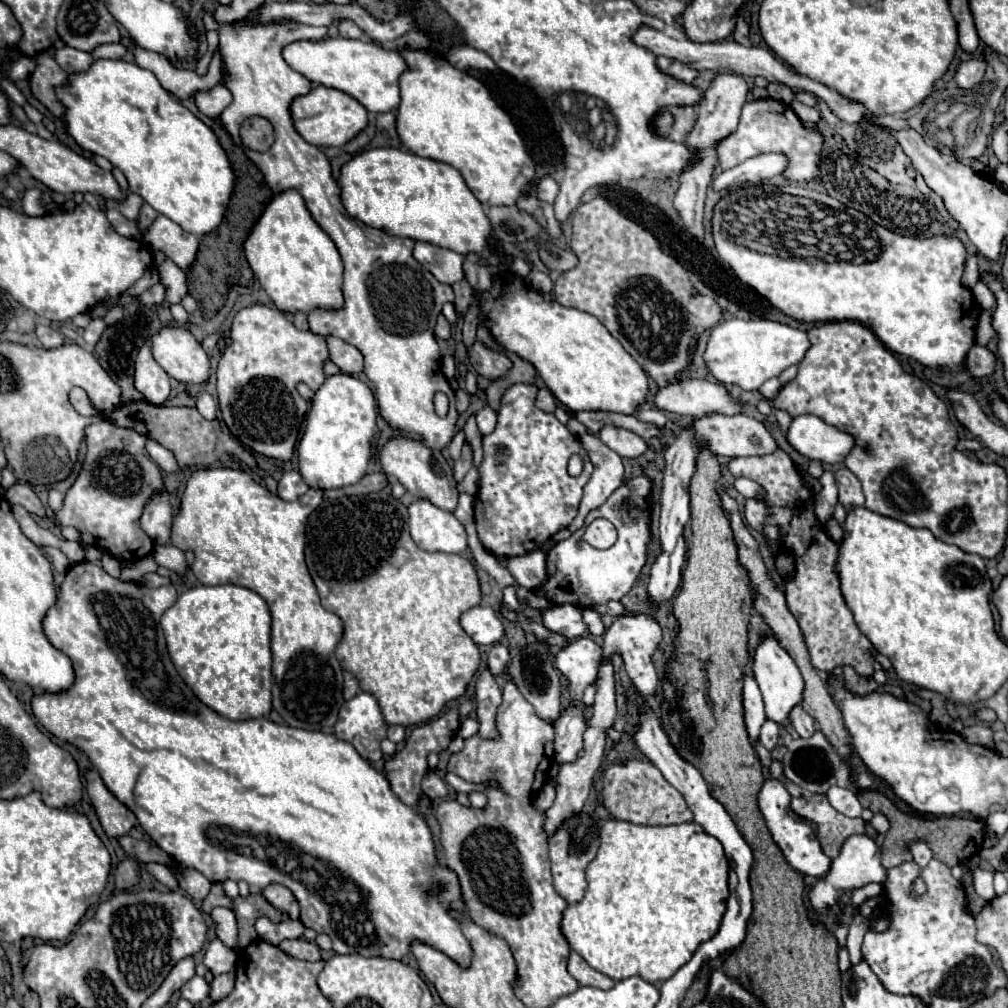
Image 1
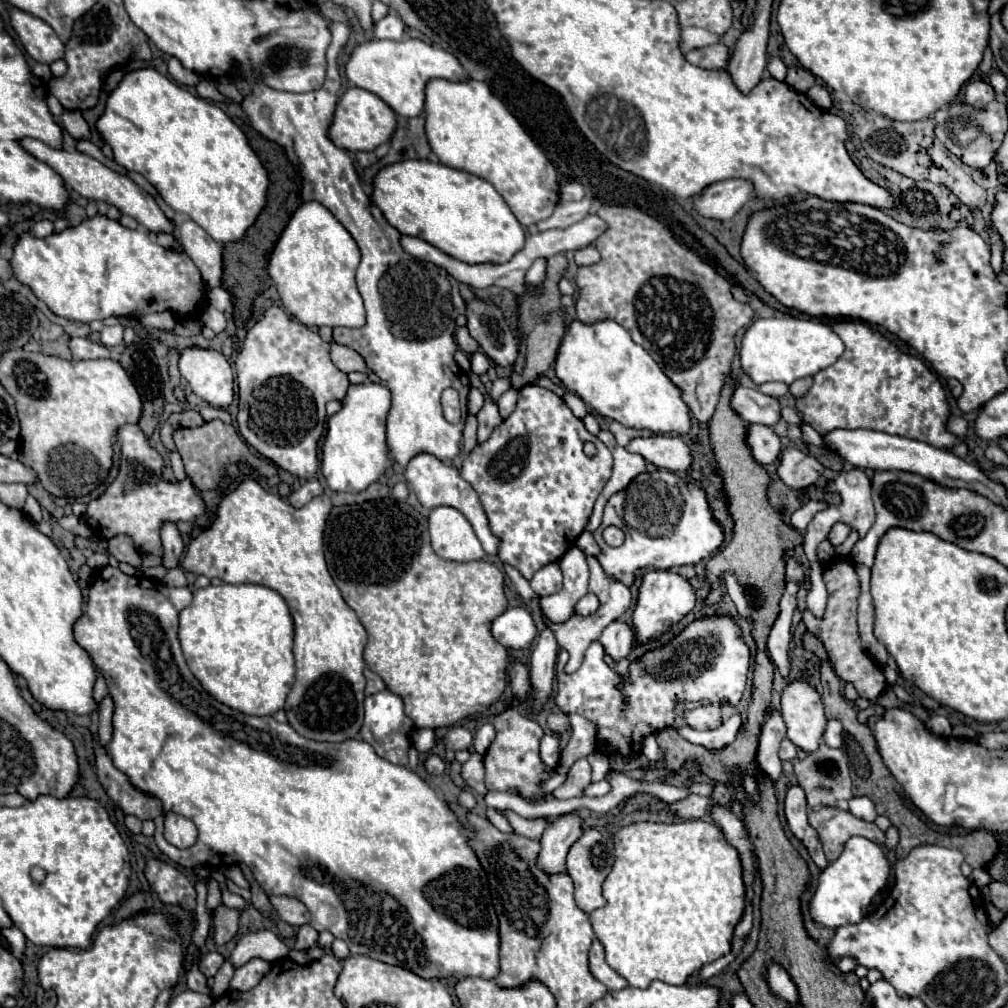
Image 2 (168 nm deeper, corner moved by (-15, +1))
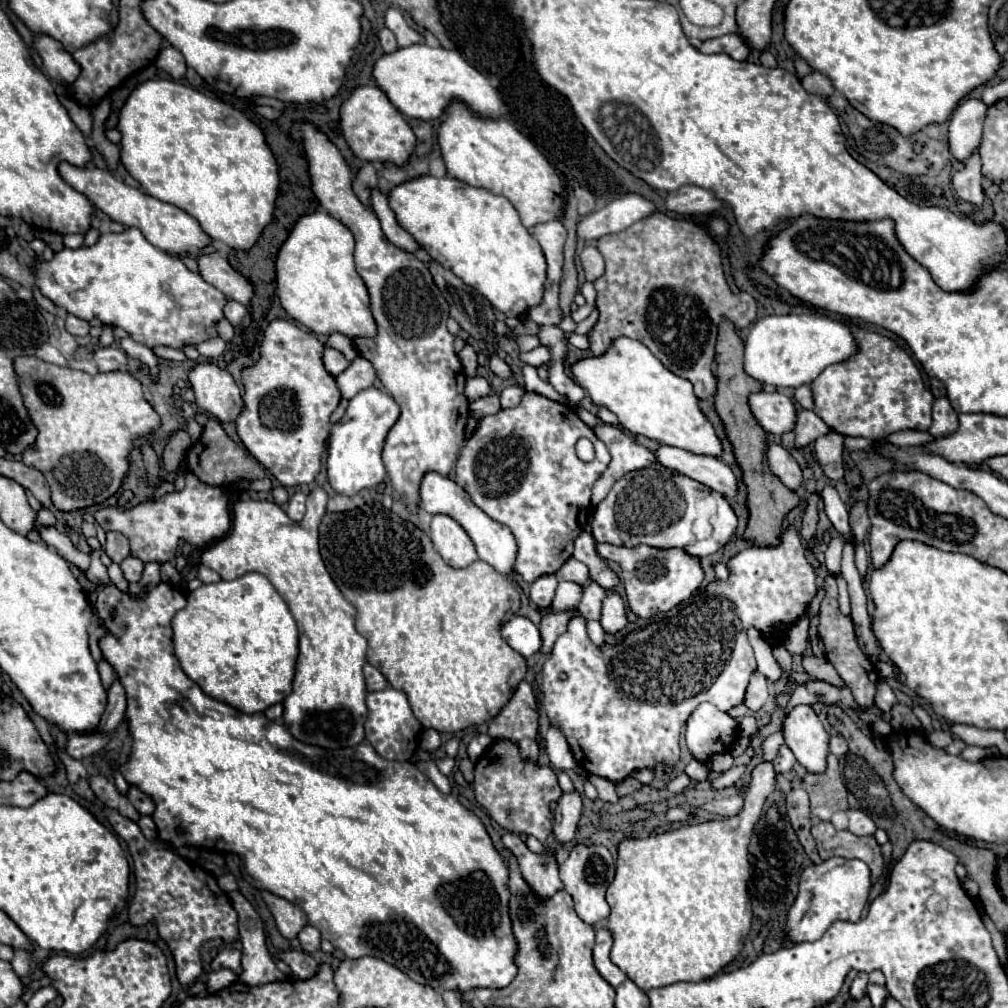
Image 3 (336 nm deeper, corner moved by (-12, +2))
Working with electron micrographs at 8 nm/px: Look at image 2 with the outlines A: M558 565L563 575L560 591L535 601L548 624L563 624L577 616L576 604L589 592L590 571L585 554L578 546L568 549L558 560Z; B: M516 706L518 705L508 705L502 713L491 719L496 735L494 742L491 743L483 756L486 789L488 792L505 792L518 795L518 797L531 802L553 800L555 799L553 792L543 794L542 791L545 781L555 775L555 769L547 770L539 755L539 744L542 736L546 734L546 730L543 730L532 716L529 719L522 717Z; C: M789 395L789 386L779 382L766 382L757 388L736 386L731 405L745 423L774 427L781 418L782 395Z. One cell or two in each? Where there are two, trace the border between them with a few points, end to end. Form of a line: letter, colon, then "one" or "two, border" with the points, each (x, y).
A: one
B: one
C: two, border (756, 388), (765, 394), (781, 399)

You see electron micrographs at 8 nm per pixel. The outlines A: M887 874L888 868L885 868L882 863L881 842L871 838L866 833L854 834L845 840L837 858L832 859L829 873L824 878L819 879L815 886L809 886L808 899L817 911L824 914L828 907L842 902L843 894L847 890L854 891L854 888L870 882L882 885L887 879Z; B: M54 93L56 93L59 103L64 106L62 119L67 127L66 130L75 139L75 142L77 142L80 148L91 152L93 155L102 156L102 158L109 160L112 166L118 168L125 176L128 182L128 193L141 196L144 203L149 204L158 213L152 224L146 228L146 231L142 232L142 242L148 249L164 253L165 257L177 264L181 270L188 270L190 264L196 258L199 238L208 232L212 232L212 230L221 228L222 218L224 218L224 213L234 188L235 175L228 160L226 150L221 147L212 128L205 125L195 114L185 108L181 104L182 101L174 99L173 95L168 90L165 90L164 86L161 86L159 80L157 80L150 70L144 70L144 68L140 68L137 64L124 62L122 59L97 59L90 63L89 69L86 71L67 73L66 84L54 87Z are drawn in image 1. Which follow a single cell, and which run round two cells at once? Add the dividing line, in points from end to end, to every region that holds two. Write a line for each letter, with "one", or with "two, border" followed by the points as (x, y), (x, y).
A: one
B: two, border (158, 215), (162, 214), (172, 219), (198, 238)

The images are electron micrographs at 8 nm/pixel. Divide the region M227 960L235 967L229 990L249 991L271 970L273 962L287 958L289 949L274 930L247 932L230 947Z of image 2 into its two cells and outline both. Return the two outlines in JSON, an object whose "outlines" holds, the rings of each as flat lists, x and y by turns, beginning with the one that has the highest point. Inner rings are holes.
{"outlines":[[[274,930,247,932,230,947,227,960,235,968,240,968,250,959,260,958,269,963,279,962,287,958,289,949]],[[250,959,240,968,235,968,234,976,231,977,229,990,249,991,260,983,271,970,273,963,264,959]]]}

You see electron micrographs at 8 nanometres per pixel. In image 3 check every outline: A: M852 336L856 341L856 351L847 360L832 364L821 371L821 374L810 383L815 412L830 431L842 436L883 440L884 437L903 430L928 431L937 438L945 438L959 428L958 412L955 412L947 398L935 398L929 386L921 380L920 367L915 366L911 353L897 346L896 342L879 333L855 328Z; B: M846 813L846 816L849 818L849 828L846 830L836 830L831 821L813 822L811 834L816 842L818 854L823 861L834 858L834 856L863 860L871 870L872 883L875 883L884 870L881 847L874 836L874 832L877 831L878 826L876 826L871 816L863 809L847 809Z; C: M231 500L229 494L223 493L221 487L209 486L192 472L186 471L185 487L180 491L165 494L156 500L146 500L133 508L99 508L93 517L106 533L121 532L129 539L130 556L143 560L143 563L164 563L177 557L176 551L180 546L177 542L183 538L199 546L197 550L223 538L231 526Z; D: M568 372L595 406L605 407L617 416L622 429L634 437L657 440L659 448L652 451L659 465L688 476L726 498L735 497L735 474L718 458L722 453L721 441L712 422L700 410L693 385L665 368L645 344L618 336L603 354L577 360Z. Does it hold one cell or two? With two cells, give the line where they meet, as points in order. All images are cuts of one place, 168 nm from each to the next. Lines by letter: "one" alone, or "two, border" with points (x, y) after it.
A: two, border (936, 398), (931, 406), (932, 422), (928, 431)
B: two, border (847, 829), (857, 835), (873, 835)
C: one
D: two, border (660, 444), (676, 445), (696, 453), (715, 455), (717, 457)

